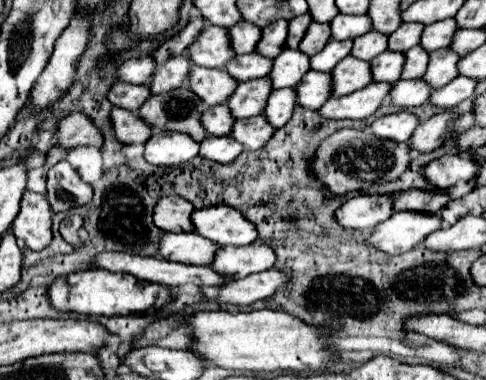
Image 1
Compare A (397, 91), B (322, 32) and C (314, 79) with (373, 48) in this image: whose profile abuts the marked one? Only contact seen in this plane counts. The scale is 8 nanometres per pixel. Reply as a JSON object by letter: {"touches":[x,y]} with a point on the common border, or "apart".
{"A":"apart","B":"apart","C":"apart"}

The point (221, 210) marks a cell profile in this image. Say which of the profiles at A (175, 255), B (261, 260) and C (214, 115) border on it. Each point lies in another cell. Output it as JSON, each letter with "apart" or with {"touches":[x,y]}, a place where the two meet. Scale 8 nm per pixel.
{"A":{"touches":[207,238]},"B":{"touches":[239,245]},"C":"apart"}

